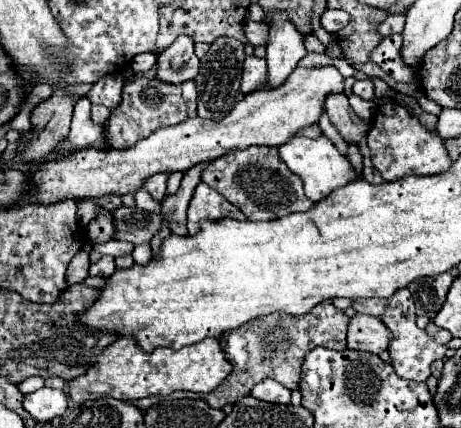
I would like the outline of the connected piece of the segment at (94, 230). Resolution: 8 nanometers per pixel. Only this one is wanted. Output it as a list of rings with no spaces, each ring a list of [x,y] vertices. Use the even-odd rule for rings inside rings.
[[[98,209],[96,217],[86,227],[88,240],[92,244],[101,244],[114,239],[112,235],[112,211]]]

